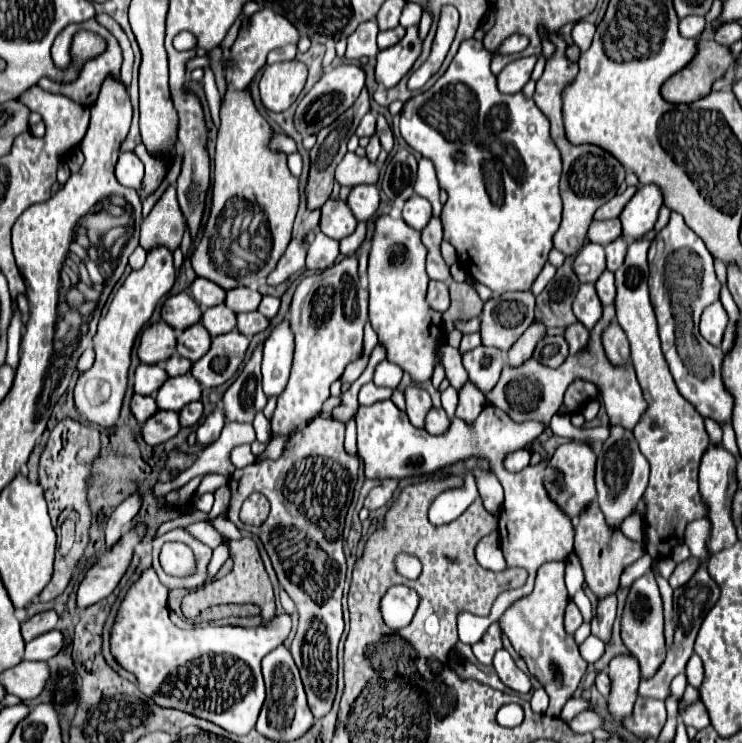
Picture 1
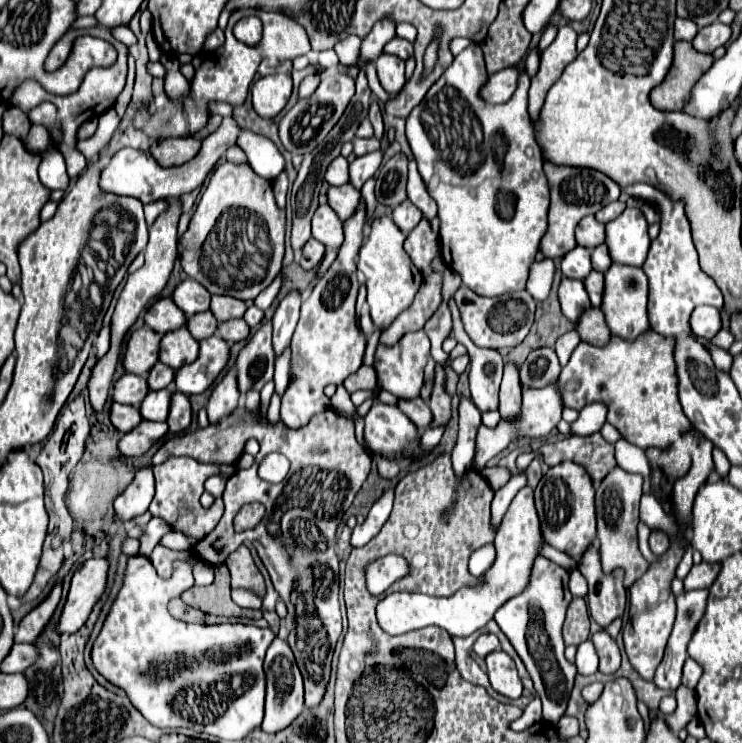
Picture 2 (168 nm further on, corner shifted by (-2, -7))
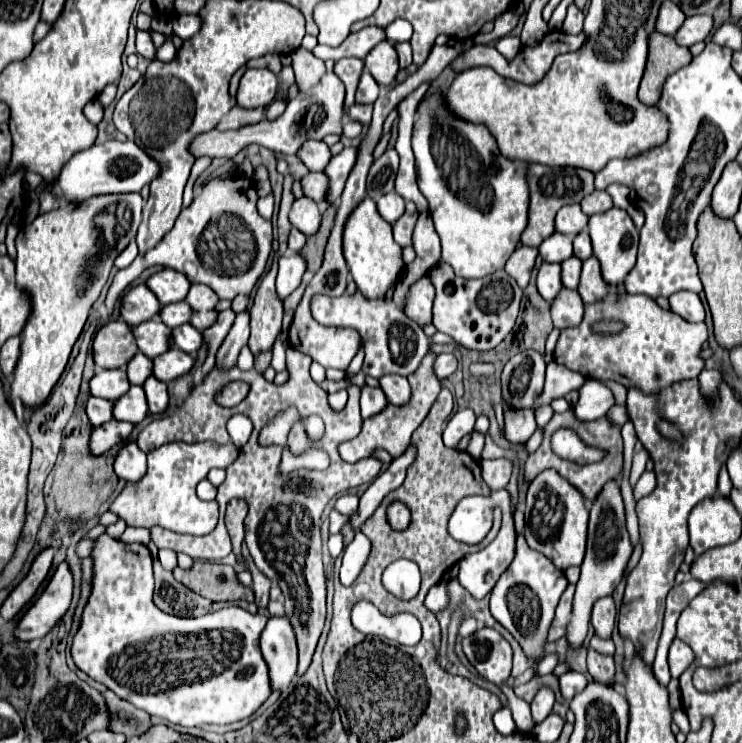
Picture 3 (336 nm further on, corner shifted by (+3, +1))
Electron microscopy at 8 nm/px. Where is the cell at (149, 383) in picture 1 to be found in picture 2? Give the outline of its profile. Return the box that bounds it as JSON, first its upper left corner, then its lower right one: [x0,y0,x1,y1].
[111,373,149,407]

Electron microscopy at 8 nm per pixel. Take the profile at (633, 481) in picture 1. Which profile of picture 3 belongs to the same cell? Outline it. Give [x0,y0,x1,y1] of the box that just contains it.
[568,479,632,647]

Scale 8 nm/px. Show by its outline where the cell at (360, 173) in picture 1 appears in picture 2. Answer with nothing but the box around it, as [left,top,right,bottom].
[325,157,349,185]

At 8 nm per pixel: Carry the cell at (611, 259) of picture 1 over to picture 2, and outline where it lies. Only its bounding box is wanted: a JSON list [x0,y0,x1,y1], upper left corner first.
[591,243,611,273]

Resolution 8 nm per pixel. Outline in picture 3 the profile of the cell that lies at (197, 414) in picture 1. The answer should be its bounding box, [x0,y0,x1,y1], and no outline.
[142,377,170,415]

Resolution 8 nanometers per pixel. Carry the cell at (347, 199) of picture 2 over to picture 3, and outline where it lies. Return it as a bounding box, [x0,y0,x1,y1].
[302,173,330,211]

